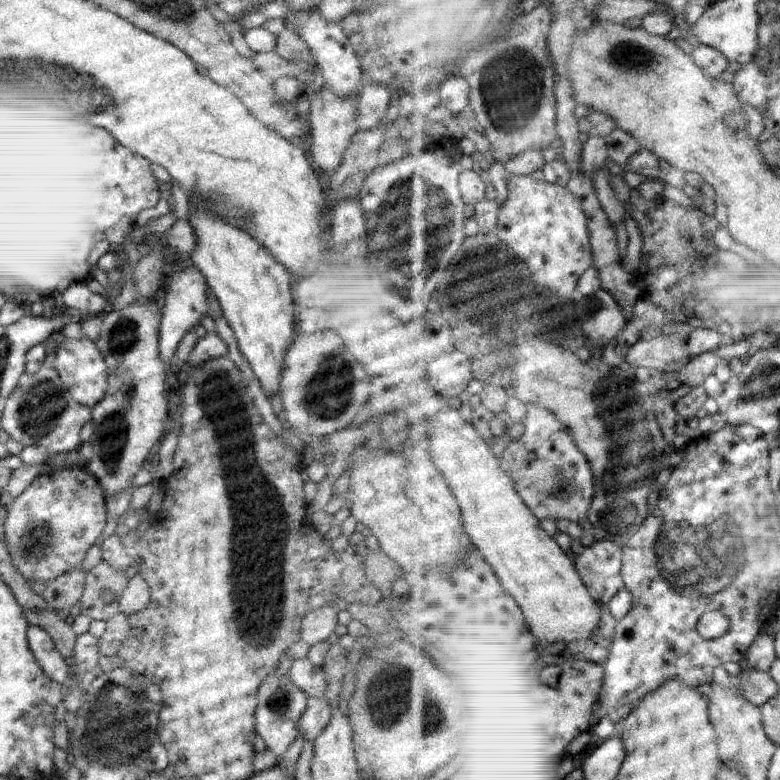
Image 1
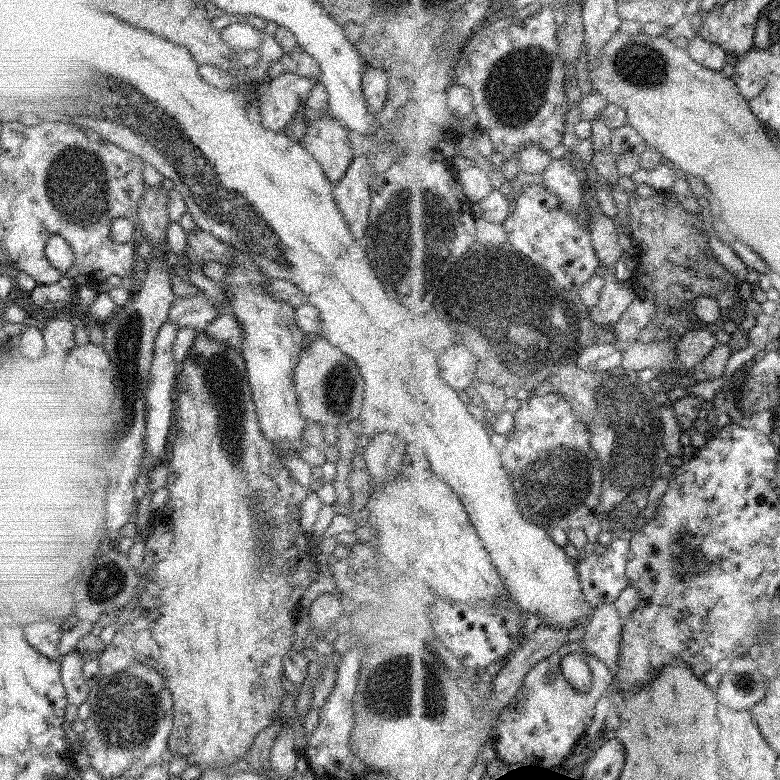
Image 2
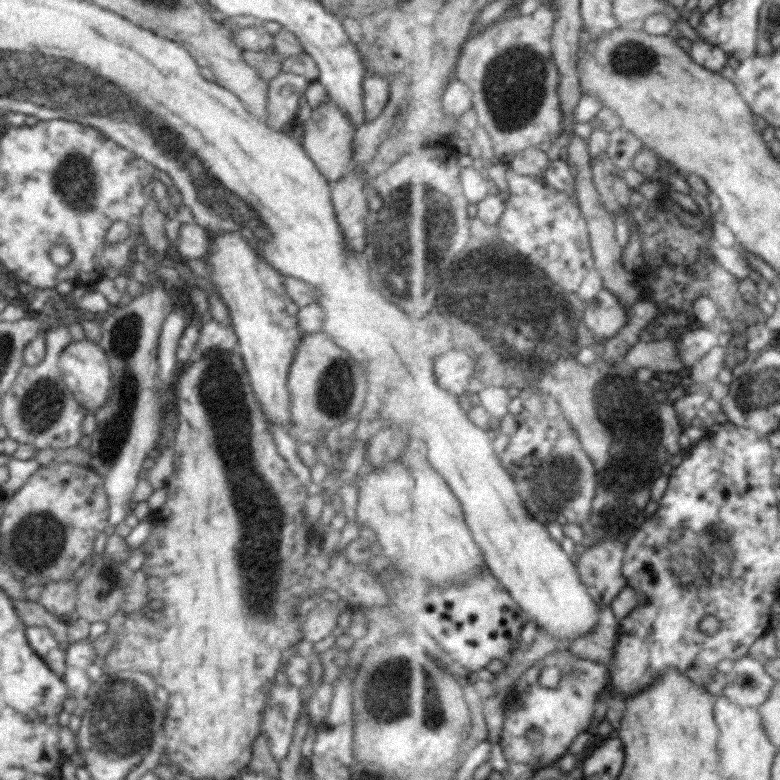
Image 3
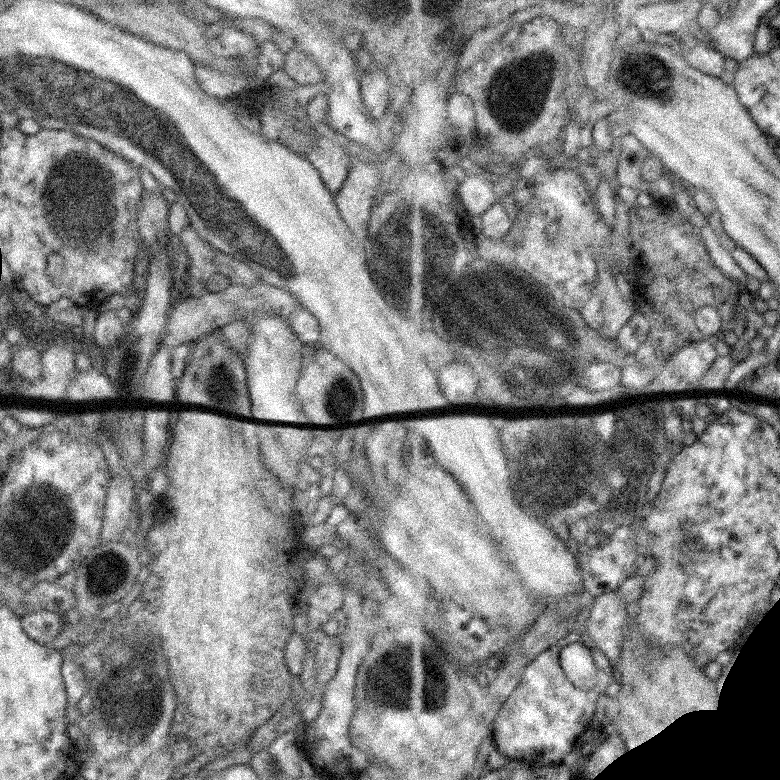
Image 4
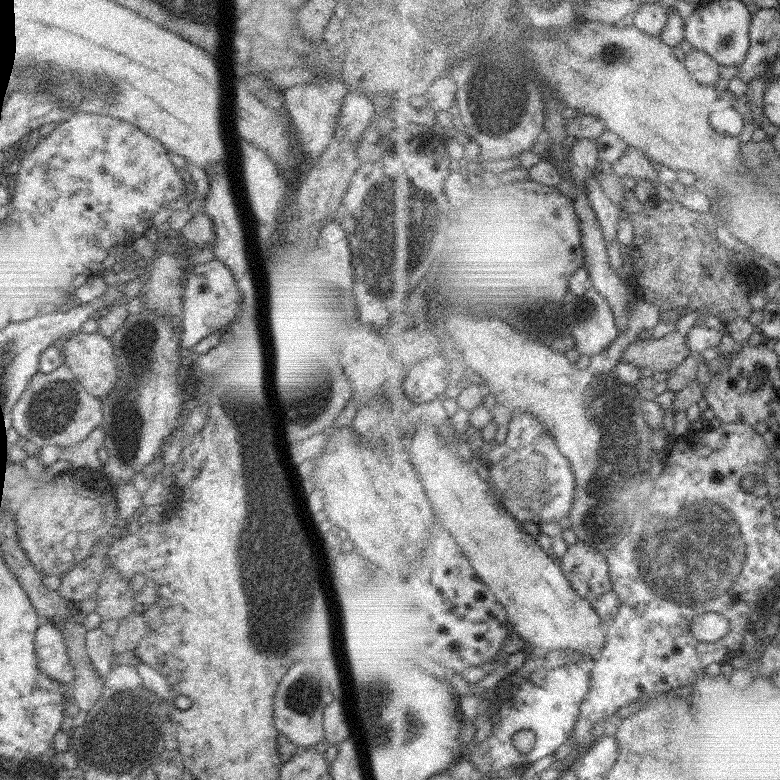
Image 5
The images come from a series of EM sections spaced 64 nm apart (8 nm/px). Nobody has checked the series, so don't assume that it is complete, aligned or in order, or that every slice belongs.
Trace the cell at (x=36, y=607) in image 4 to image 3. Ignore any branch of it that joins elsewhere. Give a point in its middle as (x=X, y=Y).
(x=60, y=598)

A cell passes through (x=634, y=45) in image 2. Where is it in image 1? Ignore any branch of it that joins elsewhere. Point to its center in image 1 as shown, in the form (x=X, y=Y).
(x=654, y=90)

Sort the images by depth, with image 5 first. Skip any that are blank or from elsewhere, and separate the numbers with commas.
5, 1, 3, 2, 4

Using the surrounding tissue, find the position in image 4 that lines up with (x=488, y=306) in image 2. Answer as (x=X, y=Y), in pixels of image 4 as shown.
(x=488, y=327)

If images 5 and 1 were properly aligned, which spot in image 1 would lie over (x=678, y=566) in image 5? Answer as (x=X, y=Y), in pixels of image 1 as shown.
(x=686, y=565)

